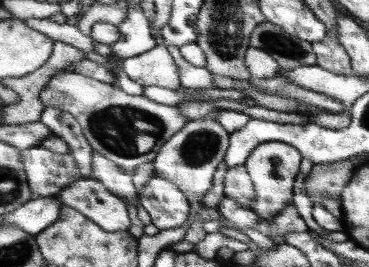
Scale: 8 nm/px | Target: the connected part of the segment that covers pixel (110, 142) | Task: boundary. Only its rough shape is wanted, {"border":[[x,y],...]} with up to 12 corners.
{"border":[[76,72],[43,107],[70,113],[93,150],[132,173],[189,121],[176,106]]}

